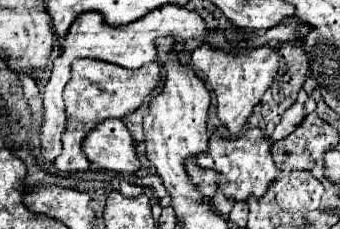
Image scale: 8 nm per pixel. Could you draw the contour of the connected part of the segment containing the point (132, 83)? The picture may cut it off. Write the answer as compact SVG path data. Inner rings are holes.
M93 58L75 60L71 70L71 80L63 90L65 112L67 112L67 130L63 134L63 150L53 164L61 172L87 170L89 160L81 144L89 134L89 130L107 118L125 118L133 114L143 104L145 98L153 96L159 90L159 84L161 84L161 66L157 62L145 64L139 70L127 70L127 68L109 64L103 60L93 60Z

